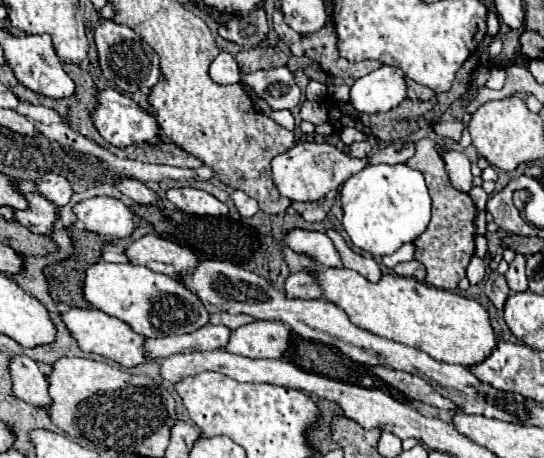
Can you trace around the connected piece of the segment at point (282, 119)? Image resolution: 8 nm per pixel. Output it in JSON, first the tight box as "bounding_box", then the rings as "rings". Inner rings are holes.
{"bounding_box":[253,98,295,127],"rings":[[[255,98],[253,101],[255,105],[261,109],[263,114],[271,117],[275,122],[279,123],[283,127],[295,125],[295,119],[289,110],[274,111],[262,99]]]}

